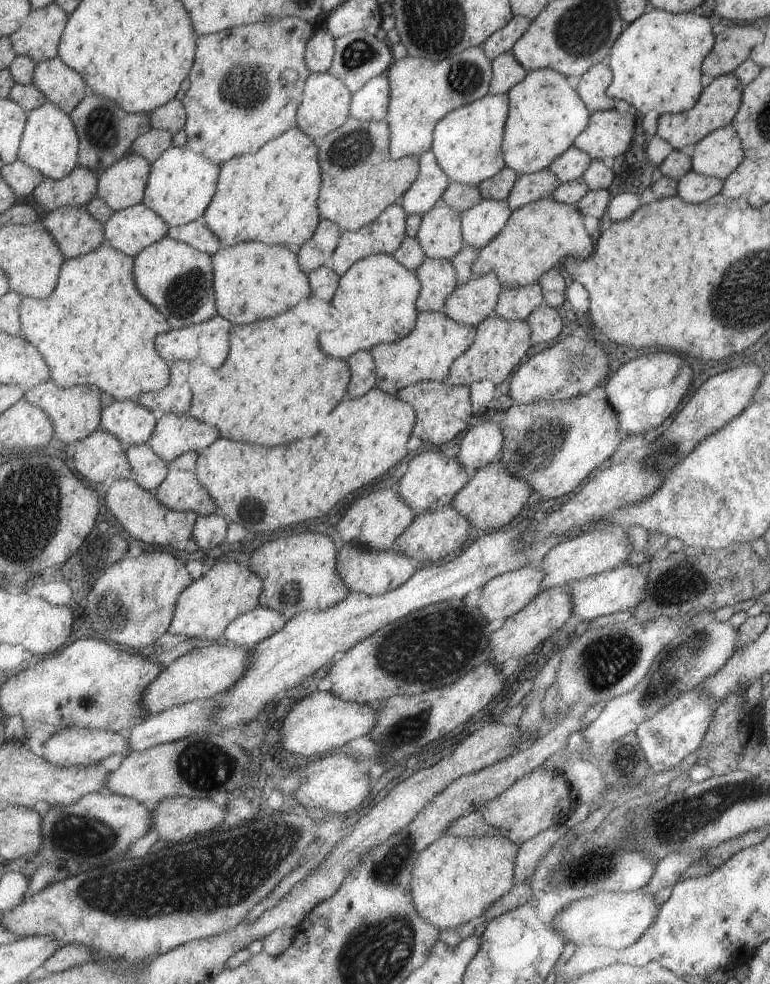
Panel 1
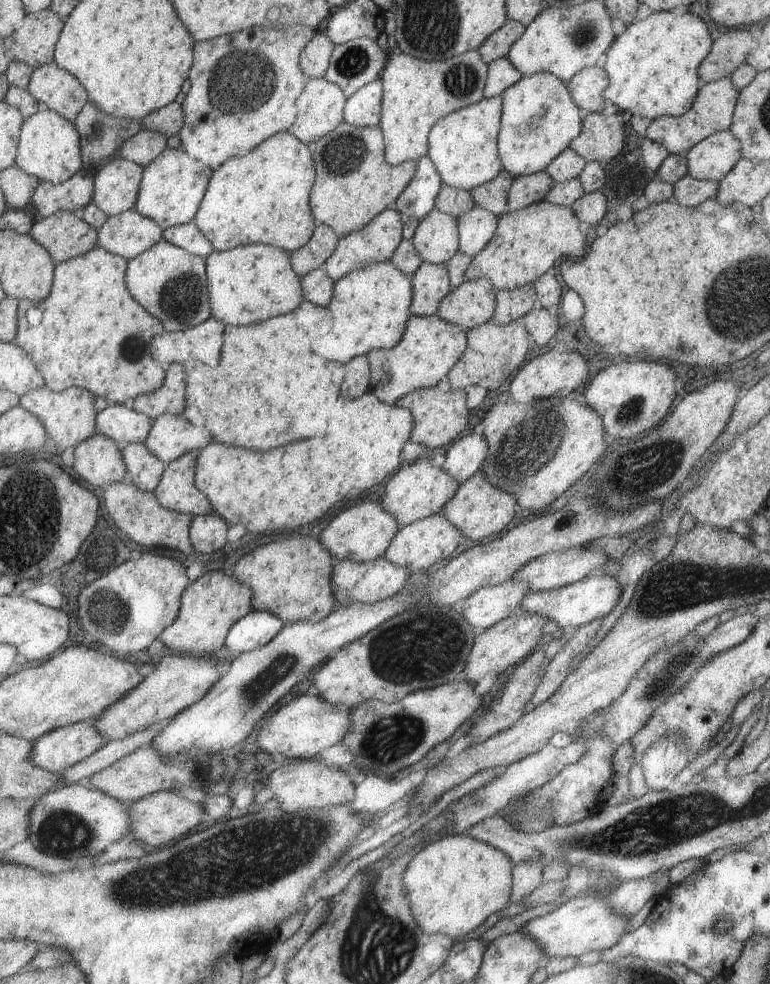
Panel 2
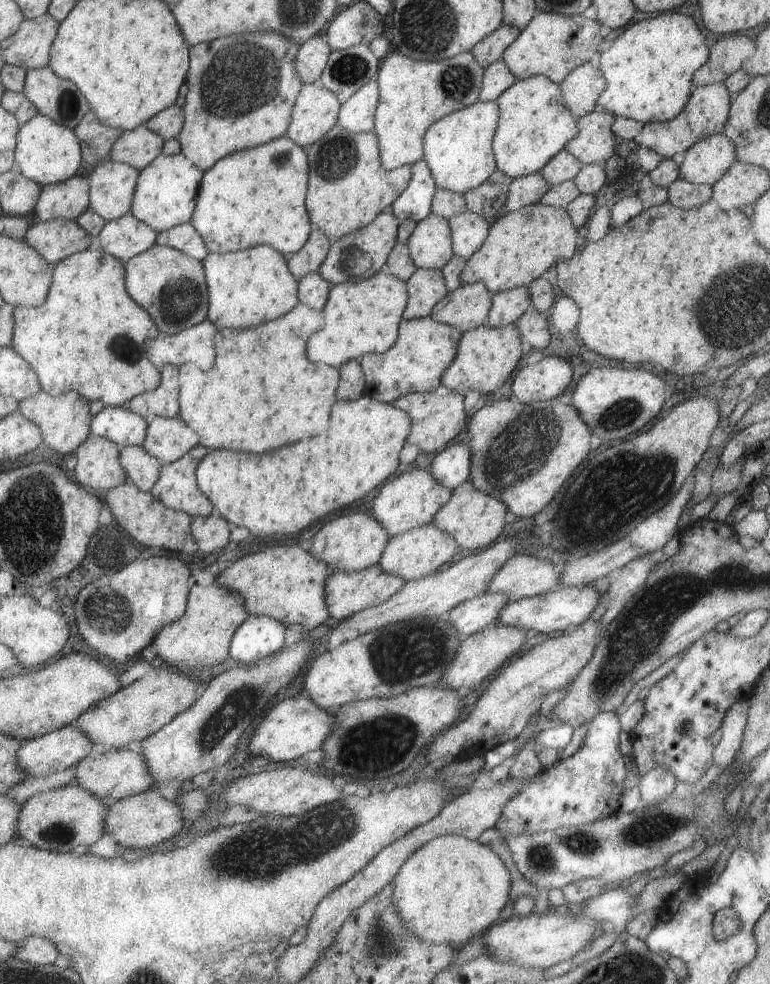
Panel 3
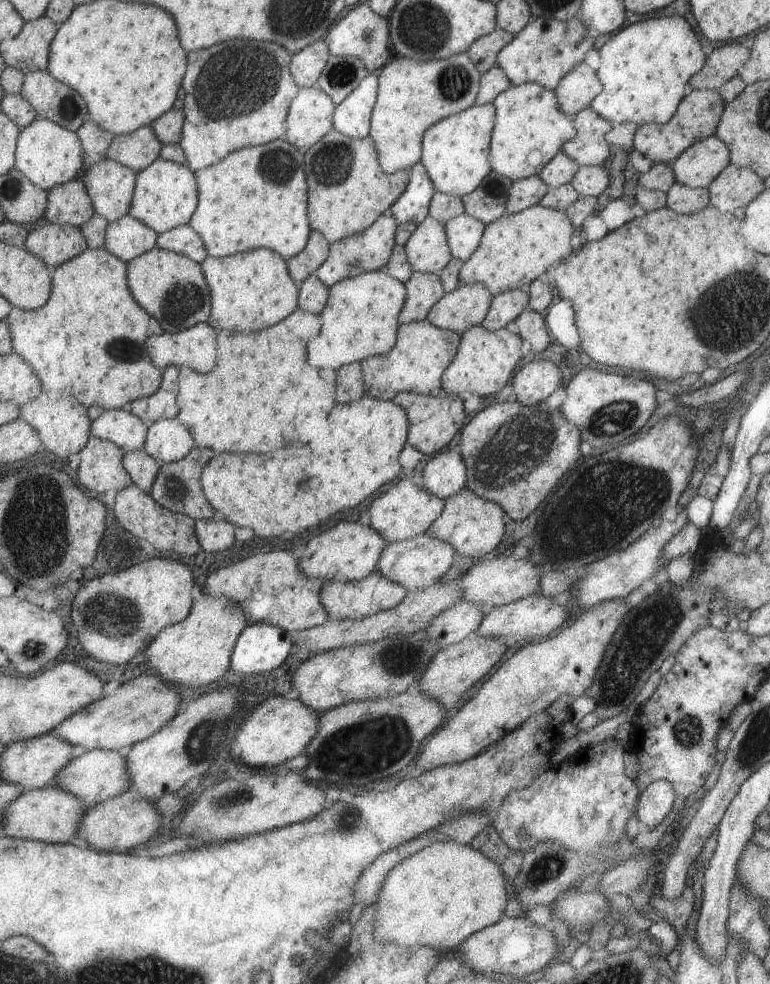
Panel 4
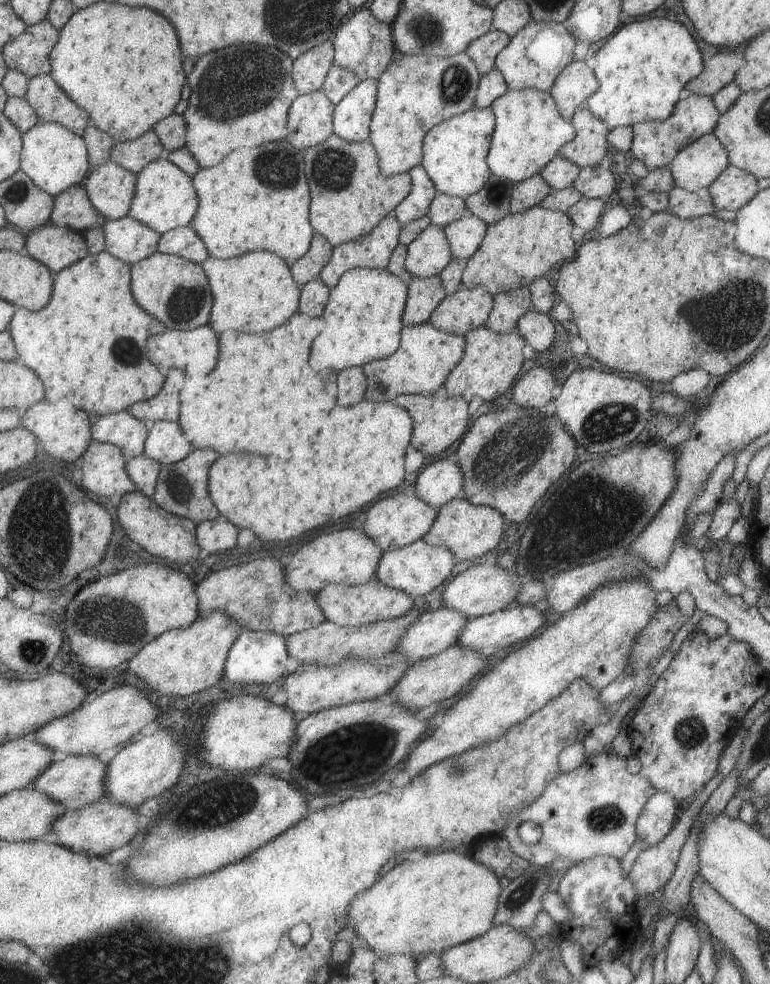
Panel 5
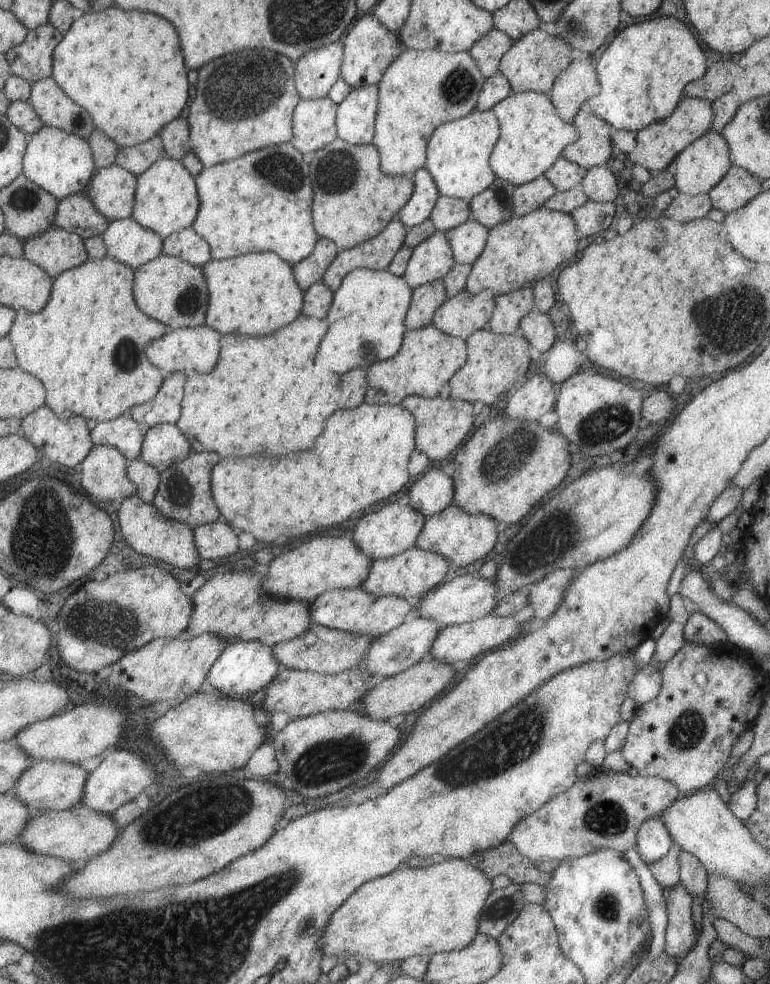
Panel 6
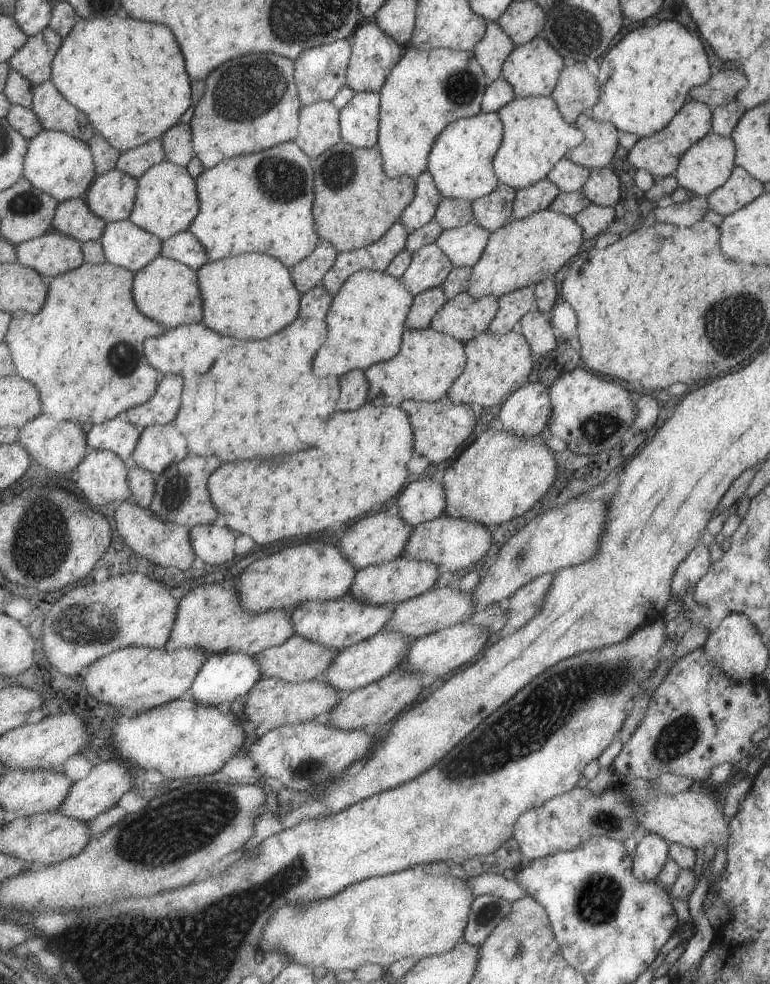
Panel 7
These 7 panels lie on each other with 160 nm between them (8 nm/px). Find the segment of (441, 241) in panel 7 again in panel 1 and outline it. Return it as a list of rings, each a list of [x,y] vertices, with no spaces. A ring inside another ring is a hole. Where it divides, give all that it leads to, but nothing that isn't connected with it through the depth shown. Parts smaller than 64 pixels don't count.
[[[485,199],[459,212],[463,242],[476,249],[485,246],[505,226],[510,212],[506,201]]]

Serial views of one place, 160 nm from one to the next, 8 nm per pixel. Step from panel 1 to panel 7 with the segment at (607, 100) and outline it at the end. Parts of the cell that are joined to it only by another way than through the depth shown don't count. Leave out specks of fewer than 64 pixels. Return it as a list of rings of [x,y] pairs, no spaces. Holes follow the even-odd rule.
[[[583,62],[566,63],[550,98],[565,123],[574,125],[582,113],[589,113],[591,106],[598,102],[598,81],[587,72]]]

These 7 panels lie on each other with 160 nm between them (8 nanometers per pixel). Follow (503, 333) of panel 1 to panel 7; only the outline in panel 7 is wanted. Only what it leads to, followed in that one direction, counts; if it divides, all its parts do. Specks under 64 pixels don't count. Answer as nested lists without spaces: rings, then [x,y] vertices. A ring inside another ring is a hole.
[[[484,331],[464,343],[466,366],[461,374],[453,380],[445,397],[448,401],[462,404],[478,404],[485,407],[502,405],[509,394],[527,383],[531,373],[530,347],[525,338],[517,332],[507,332],[503,335]]]

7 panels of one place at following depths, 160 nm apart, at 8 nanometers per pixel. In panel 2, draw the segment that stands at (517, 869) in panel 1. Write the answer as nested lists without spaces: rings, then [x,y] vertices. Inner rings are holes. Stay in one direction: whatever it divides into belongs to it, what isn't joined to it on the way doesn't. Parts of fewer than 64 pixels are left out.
[[[539,860],[531,862],[518,862],[512,865],[512,887],[510,902],[521,903],[526,895],[531,894],[541,881],[542,866]]]

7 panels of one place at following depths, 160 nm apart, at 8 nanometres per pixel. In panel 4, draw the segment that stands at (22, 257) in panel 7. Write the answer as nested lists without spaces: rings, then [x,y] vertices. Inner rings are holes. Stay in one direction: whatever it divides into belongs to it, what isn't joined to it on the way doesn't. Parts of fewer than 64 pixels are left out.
[[[49,223],[29,231],[23,248],[52,269],[81,254],[88,246],[79,228]]]

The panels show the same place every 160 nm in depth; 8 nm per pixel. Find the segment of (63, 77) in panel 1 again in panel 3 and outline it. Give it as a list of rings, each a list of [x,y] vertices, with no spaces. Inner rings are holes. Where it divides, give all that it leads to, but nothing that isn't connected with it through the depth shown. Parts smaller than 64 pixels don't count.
[[[48,66],[26,71],[22,93],[39,115],[72,131],[90,109],[77,86],[61,80]]]

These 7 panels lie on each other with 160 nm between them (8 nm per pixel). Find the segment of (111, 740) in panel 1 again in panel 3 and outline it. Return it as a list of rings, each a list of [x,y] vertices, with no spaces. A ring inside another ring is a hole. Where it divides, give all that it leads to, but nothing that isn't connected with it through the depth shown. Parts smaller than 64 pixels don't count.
[[[69,724],[40,737],[20,741],[15,753],[15,762],[18,768],[24,771],[25,776],[44,777],[76,765],[82,758],[90,755],[91,745],[90,740],[80,730]]]

